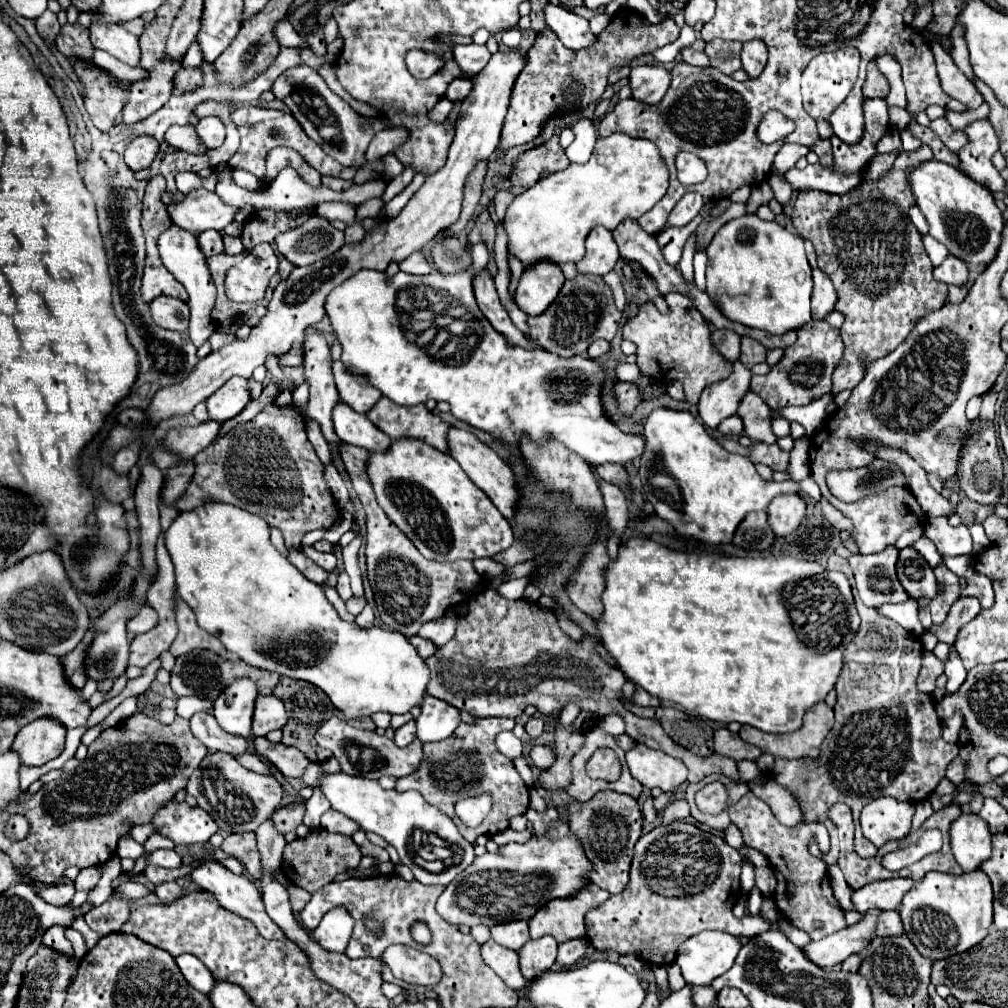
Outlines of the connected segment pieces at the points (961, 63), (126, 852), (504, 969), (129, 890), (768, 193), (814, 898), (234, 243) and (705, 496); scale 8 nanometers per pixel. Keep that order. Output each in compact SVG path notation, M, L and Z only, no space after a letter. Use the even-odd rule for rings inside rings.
M957 23L951 32L952 51L950 53L957 67L973 81L974 73L969 60L969 51L964 39L965 29L961 24Z
M127 834L121 838L119 844L117 844L117 854L119 854L121 858L133 858L133 860L137 860L143 852L145 852L143 844L135 842L135 840L127 836Z
M489 940L481 946L481 956L485 964L491 966L509 988L521 990L523 986L527 986L527 980L519 972L519 956L515 950L507 950L505 946L499 946L495 940Z
M127 880L127 882L119 884L117 890L121 890L125 894L125 898L129 898L129 900L135 900L135 898L141 898L141 896L149 894L149 890L143 884L135 882L135 880Z
M761 182L759 186L753 186L751 196L749 196L749 204L747 204L747 212L753 214L761 204L767 204L773 198L773 190L767 182Z
M721 782L705 784L697 792L697 806L707 814L719 814L723 810L729 812L731 822L741 830L743 840L747 846L763 852L775 874L777 874L777 888L775 888L775 904L779 912L797 928L805 930L811 940L819 940L821 936L829 936L847 926L843 910L835 900L831 886L829 886L827 864L815 856L809 856L807 844L817 842L819 848L827 853L830 849L830 839L827 828L823 824L805 824L799 830L791 830L781 826L769 806L759 800L753 792L745 794L737 804L727 804L729 792ZM815 922L821 922L821 928L815 928Z
M225 235L223 236L224 242L224 254L228 256L234 256L240 254L244 250L244 245L240 236L232 237Z
M657 406L651 410L643 428L645 428L645 448L641 454L641 468L639 468L643 492L647 500L655 506L655 514L667 520L685 538L709 544L727 544L731 542L737 524L749 512L767 510L769 502L781 492L797 492L795 482L777 484L763 480L747 458L727 452L705 430L705 426L687 410L671 410L667 406Z

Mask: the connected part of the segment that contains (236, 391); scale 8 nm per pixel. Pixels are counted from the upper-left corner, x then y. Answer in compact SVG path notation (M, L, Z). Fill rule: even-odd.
M229 378L227 384L223 384L211 398L205 400L209 420L225 422L233 416L237 416L245 404L249 402L249 386L245 378Z

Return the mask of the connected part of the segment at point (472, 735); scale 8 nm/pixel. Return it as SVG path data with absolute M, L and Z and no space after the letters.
M473 718L471 724L461 722L451 738L431 742L431 744L423 744L425 758L423 758L419 770L415 774L399 778L395 790L399 790L399 792L417 790L417 792L421 792L421 796L429 804L437 806L447 816L453 814L453 804L459 798L471 796L479 790L489 790L493 794L493 810L483 820L483 824L477 826L477 828L465 828L459 822L455 826L465 836L465 840L471 842L471 844L475 844L475 838L479 834L491 836L491 834L503 832L505 828L509 828L509 820L513 816L525 814L527 808L529 808L527 784L523 782L519 772L515 770L513 762L509 758L505 758L501 752L497 752L495 744L493 744L493 740L499 732L513 730L513 726L515 726L513 718Z

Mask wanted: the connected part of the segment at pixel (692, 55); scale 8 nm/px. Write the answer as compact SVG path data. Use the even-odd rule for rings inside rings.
M689 46L689 48L681 48L679 54L681 54L683 60L685 60L687 64L691 64L691 66L701 66L701 68L707 68L707 66L709 66L705 52L697 52L697 50L693 50L691 46Z

